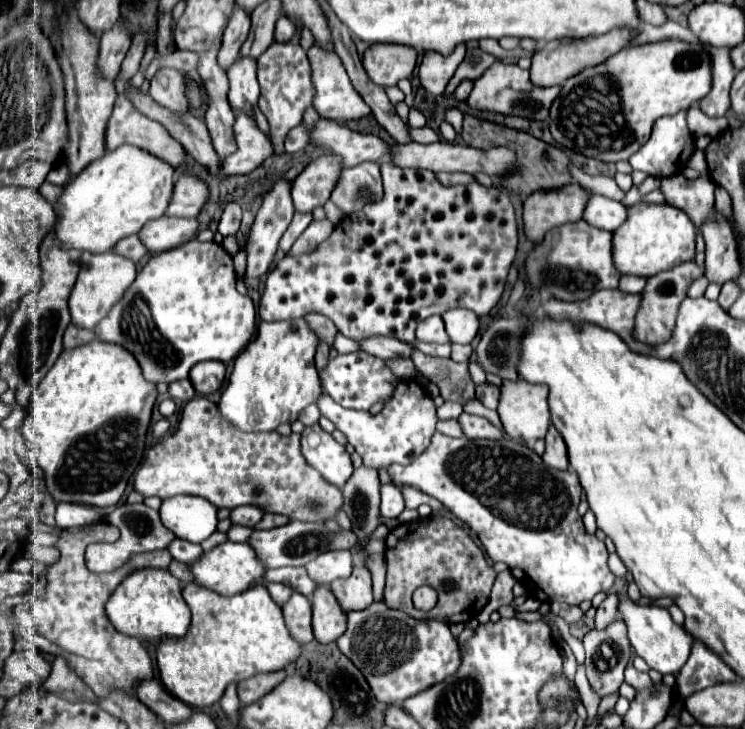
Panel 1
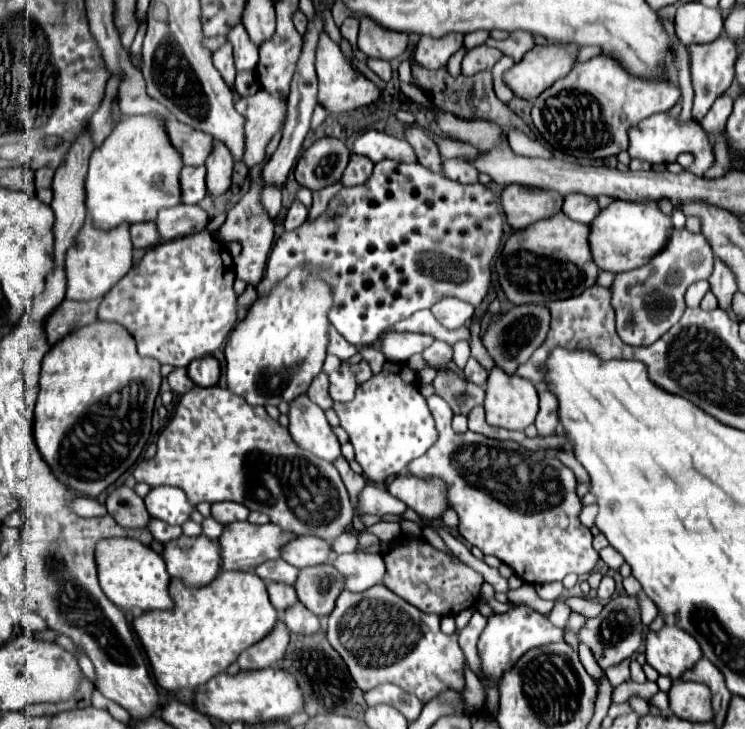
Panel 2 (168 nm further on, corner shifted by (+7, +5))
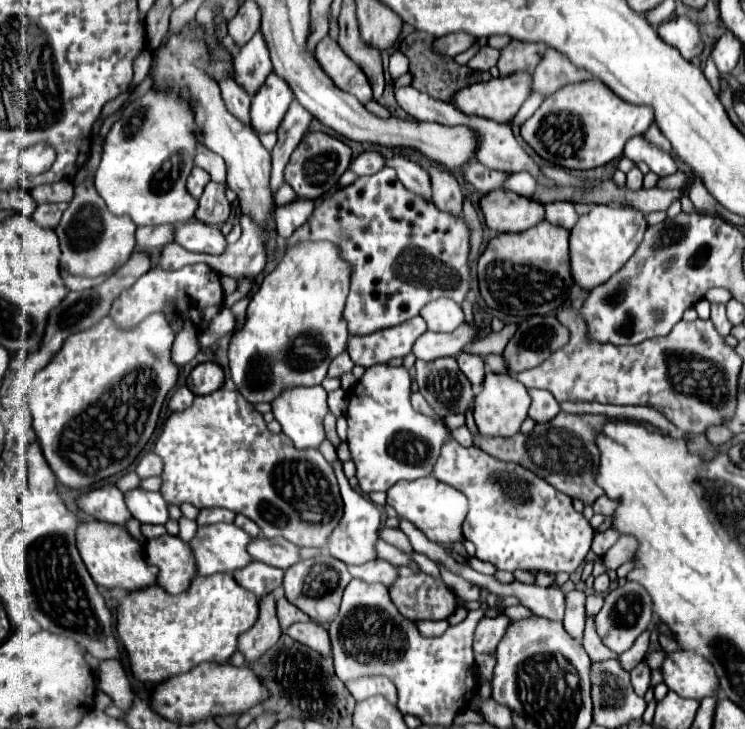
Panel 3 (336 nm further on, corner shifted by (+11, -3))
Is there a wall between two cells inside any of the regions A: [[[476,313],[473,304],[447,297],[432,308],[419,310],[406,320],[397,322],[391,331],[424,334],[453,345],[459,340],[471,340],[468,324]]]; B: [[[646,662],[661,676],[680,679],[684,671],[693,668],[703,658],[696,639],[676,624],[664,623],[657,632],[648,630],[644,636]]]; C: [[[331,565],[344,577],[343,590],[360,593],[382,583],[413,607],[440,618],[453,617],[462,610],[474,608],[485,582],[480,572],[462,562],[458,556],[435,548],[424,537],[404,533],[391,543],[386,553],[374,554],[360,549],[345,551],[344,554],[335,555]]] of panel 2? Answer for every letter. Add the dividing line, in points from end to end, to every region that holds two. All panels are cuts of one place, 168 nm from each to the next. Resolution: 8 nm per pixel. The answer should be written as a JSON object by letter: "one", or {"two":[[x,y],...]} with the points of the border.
{"A":{"two":[[429,309],[443,325],[450,329],[467,326]]},"B":"one","C":{"two":[[381,553],[385,568],[380,580],[381,582]]}}

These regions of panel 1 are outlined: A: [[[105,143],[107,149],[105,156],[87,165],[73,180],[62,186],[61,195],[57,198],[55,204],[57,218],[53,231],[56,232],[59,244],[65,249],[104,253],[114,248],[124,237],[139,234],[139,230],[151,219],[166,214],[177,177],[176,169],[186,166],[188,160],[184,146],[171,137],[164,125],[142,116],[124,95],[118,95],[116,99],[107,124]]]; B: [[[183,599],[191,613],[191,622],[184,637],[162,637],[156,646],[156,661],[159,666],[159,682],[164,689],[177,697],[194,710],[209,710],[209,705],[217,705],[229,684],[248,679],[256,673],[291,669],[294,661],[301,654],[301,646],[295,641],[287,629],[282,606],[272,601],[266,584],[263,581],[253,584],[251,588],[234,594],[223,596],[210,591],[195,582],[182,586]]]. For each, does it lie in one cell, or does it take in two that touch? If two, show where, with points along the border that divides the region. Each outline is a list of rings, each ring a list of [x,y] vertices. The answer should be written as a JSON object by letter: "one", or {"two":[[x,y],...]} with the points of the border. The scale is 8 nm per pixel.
{"A":{"two":[[107,152],[121,144],[134,144],[159,156],[176,168]]},"B":"one"}

